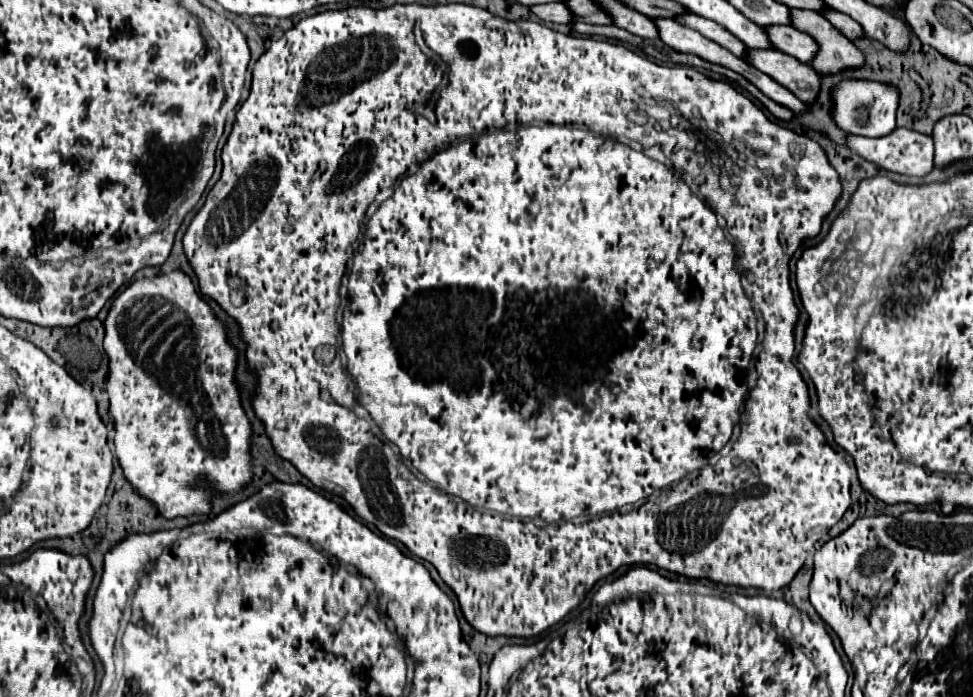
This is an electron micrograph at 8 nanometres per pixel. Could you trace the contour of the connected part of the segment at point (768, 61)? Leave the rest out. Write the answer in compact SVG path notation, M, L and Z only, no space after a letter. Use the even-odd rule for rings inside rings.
M750 50L746 62L774 78L802 102L812 104L818 98L820 74L810 64L802 64L794 56L788 56L780 50ZM804 84L808 84L810 88L804 90Z

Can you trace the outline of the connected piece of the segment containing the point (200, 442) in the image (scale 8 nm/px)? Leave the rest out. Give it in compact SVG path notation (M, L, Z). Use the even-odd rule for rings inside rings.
M174 270L164 276L140 278L130 284L114 300L114 306L108 312L104 350L110 356L106 392L116 422L116 456L122 450L118 458L124 476L140 494L156 504L164 518L206 514L210 510L210 494L196 488L196 480L202 474L216 482L222 492L238 492L250 482L252 432L234 382L236 350L226 342L222 322L212 314L210 306L194 290L192 280L186 274Z

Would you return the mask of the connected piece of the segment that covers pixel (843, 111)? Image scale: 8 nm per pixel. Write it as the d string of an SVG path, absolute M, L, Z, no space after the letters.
M840 82L840 88L834 90L834 120L838 126L856 136L886 136L896 128L896 108L898 92L888 84L876 82Z

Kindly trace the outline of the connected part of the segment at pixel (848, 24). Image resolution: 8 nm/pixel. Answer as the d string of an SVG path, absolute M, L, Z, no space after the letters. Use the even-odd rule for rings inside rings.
M828 8L828 12L822 12L848 40L858 40L860 36L864 36L864 30L860 24L856 24L856 20L852 20L850 16L838 12L838 10L832 10Z

